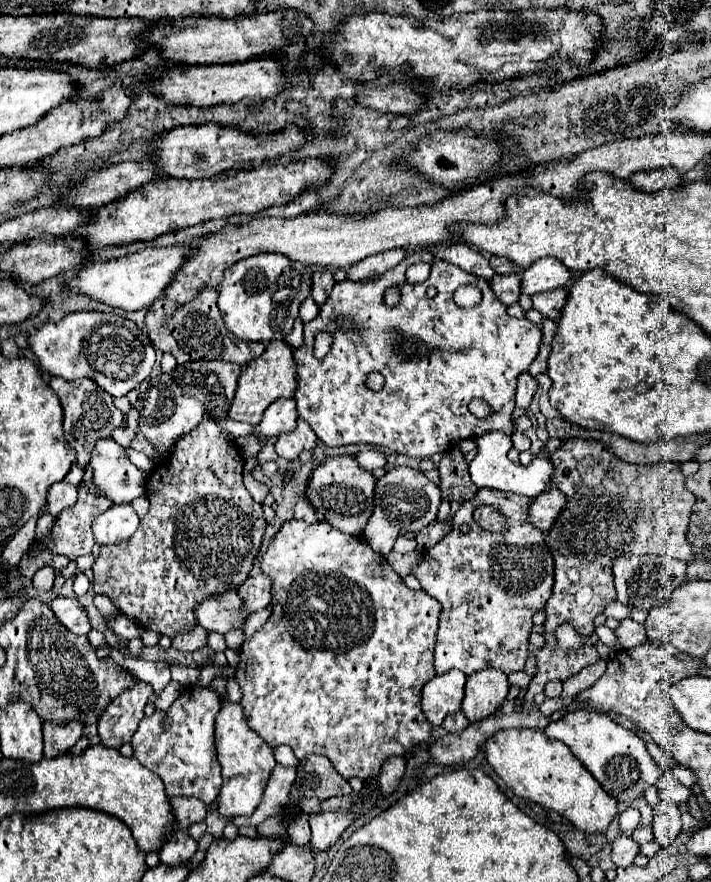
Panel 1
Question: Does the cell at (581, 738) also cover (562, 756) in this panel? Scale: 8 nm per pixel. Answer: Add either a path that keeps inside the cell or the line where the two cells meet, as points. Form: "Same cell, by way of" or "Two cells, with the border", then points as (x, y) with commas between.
Two cells, with the border (543, 730), (550, 739), (557, 739), (570, 747), (572, 753), (598, 780), (602, 789), (608, 795), (611, 795), (617, 803)

